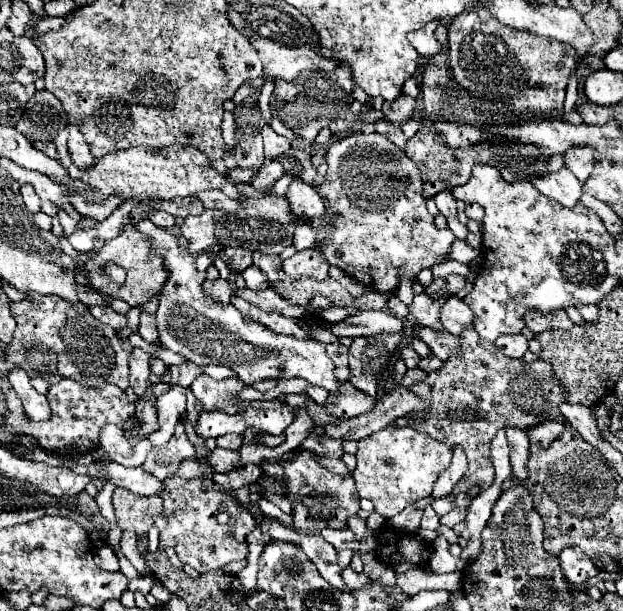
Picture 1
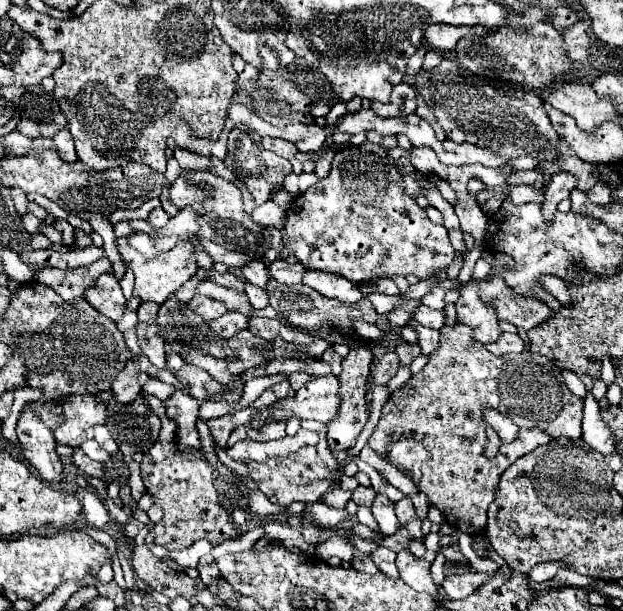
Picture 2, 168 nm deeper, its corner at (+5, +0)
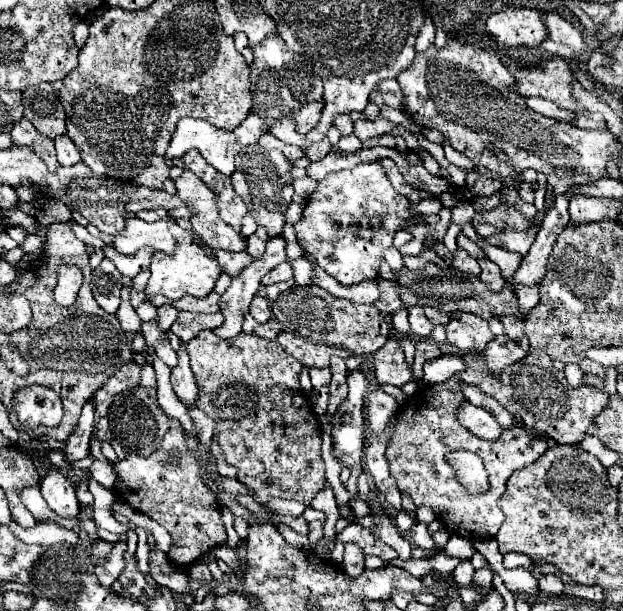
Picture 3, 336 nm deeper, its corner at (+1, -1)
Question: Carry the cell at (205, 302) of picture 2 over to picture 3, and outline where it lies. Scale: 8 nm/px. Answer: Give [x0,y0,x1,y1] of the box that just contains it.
[171,312,221,342]

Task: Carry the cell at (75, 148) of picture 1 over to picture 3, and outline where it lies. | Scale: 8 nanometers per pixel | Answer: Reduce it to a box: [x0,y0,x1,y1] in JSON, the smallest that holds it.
[55,136,81,166]

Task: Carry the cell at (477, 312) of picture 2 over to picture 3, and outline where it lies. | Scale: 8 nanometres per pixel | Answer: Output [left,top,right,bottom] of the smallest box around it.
[447,314,493,354]

